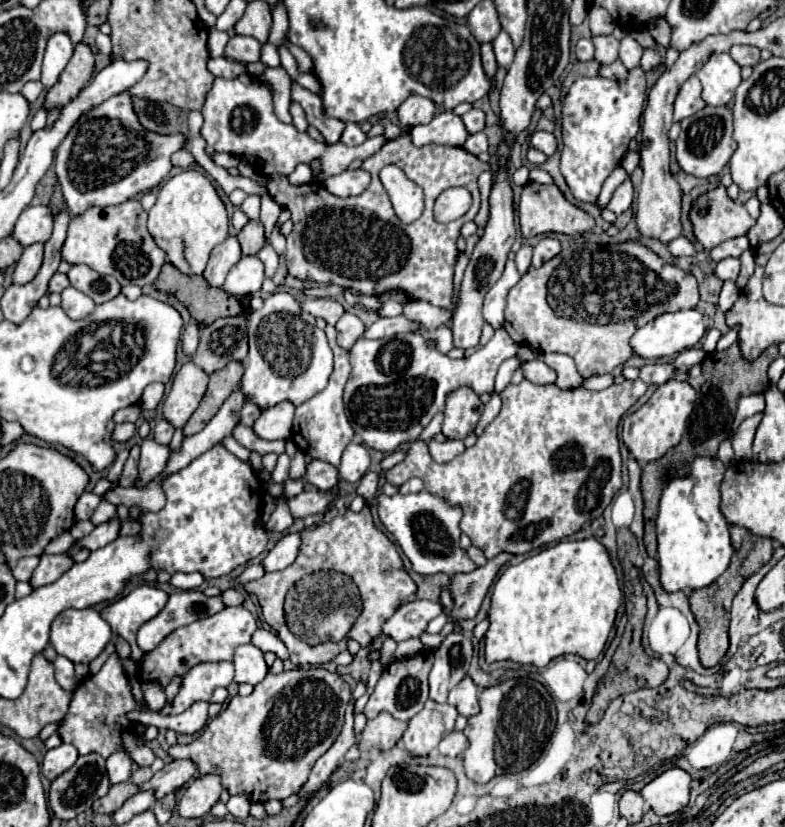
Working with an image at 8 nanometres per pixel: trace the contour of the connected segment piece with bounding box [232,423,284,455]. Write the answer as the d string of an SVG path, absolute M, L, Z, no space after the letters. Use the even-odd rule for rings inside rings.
M240 423L232 429L232 437L234 437L240 445L244 445L248 451L256 451L256 453L260 453L260 455L266 455L266 453L276 453L276 455L280 455L280 453L284 453L284 441L264 441L264 439L260 439L260 437L256 437L250 427L240 425Z

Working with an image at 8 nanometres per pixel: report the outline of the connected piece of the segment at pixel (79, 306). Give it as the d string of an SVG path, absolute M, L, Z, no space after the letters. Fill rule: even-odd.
M66 287L62 291L62 309L68 313L68 317L84 319L86 315L90 315L94 311L94 307L96 307L96 303L88 295L80 293L78 289Z

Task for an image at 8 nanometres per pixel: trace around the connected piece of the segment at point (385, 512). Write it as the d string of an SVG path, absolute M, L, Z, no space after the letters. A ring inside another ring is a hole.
M420 491L416 495L382 495L378 499L378 515L384 527L394 535L396 543L402 547L404 555L410 559L412 569L416 573L452 575L476 569L476 565L468 559L466 551L460 547L460 509L450 507L446 501L440 501L438 497L432 497L432 493Z

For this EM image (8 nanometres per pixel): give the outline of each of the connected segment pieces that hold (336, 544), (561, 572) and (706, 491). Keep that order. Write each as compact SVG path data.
M364 507L360 513L346 509L344 515L334 517L330 523L318 525L316 529L304 529L300 533L300 537L302 537L302 545L300 545L296 561L290 567L286 567L284 571L266 573L262 579L248 581L244 585L244 589L248 593L258 597L258 603L260 603L262 613L264 613L264 621L284 641L284 645L290 653L290 661L294 665L300 665L300 667L324 665L324 663L332 661L336 657L336 653L340 653L340 647L336 643L320 643L320 645L312 647L312 645L300 641L298 637L294 637L286 627L284 609L282 609L284 597L286 597L288 589L304 575L320 571L320 569L336 569L336 571L342 571L344 575L354 579L354 583L360 589L362 603L364 603L364 609L362 609L360 617L356 619L358 621L358 633L354 633L356 641L360 641L362 647L368 647L372 643L372 639L380 635L384 621L400 605L416 599L416 583L406 573L402 559L396 551L396 545L374 525L374 519L372 519L368 507Z
M594 537L582 541L558 541L556 545L526 557L522 563L508 567L498 577L492 591L492 607L488 613L490 629L484 637L486 661L492 663L508 659L522 665L544 667L554 657L566 653L574 653L584 659L596 659L604 651L620 603L622 591L606 547Z
M696 457L690 463L690 475L672 479L660 499L660 511L656 519L658 531L658 563L660 563L660 581L666 591L680 591L680 589L700 589L710 585L720 577L734 555L728 521L720 511L720 483L724 479L726 465L718 457Z

